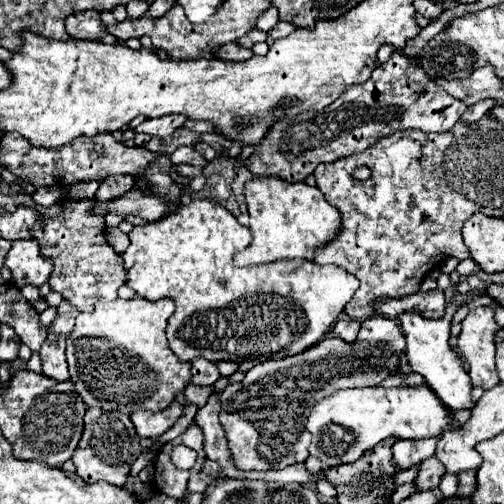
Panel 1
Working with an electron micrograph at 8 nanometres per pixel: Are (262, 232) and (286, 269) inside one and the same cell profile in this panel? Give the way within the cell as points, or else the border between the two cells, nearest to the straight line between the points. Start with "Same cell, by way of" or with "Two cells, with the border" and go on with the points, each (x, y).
Two cells, with the border (248, 227), (253, 235), (253, 241), (249, 246), (244, 247), (243, 251), (234, 255), (234, 265), (249, 267), (284, 259), (312, 261)

